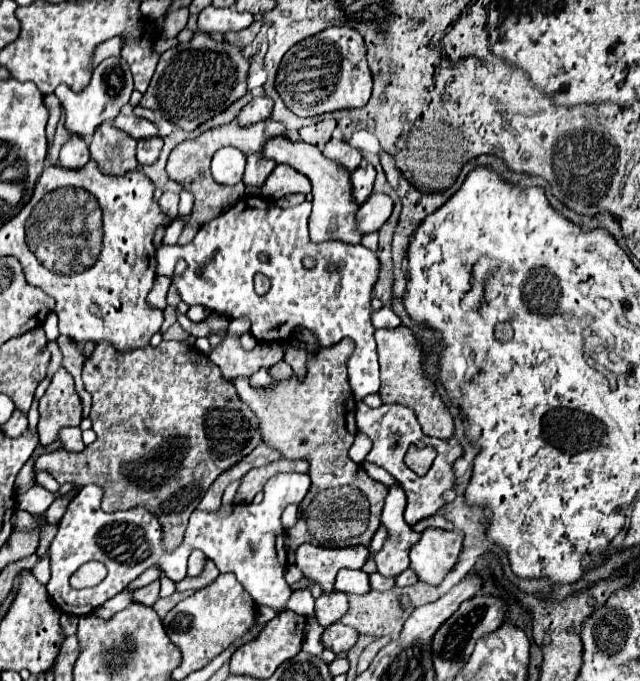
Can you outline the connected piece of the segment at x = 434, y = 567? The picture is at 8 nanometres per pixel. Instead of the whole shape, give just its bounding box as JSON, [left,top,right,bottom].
[410,529,462,585]

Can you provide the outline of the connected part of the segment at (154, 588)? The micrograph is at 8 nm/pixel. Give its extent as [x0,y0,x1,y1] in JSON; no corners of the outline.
[132,581,160,607]

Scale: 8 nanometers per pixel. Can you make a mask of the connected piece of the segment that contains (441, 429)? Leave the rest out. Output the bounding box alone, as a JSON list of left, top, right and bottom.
[376,325,454,441]

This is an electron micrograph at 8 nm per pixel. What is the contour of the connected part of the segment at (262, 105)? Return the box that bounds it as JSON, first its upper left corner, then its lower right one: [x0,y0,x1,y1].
[238,97,274,125]

